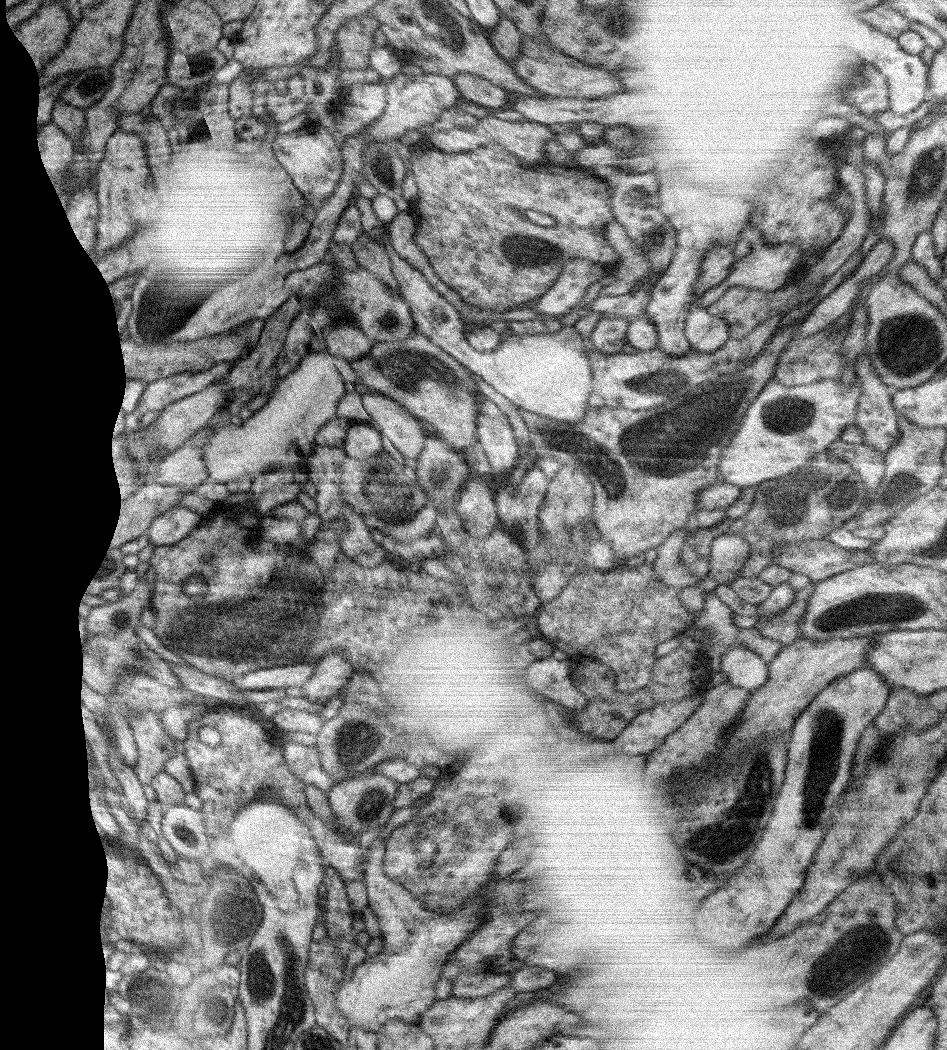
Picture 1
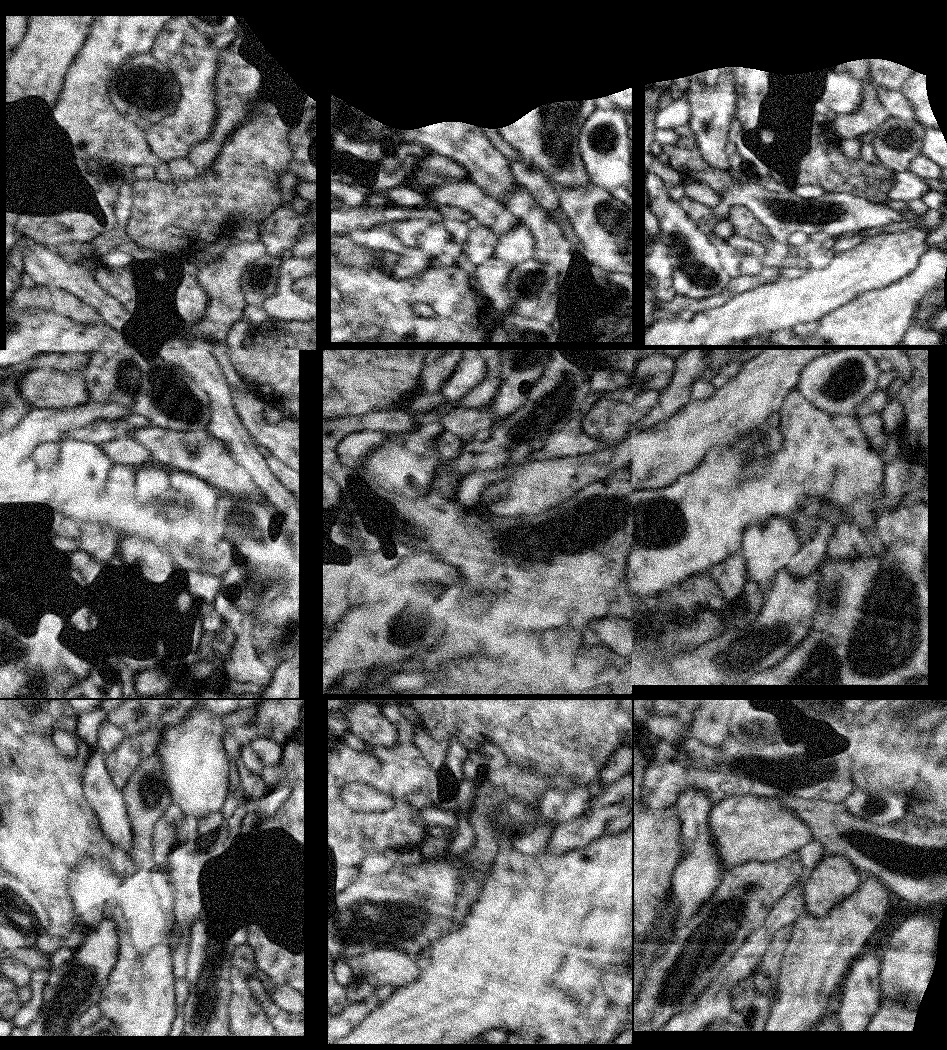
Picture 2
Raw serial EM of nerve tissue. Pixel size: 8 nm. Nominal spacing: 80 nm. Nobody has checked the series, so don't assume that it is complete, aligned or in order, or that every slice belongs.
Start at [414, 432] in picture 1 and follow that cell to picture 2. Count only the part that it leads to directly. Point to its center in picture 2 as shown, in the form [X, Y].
[200, 492]

